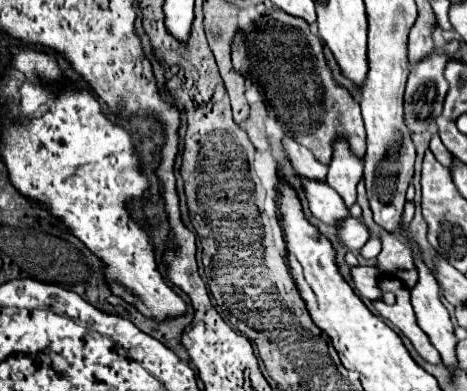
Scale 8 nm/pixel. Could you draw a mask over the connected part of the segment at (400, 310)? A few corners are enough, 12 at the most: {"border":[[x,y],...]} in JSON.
{"border":[[393,276],[379,282],[397,302],[373,302],[379,314],[411,340],[421,358],[441,362],[425,332],[417,326],[409,290]]}

